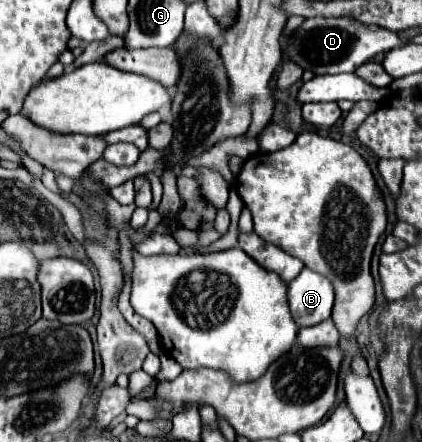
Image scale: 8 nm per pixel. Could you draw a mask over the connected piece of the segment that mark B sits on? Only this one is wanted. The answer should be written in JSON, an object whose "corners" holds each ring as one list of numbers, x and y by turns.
{"corners":[[304,267,302,273,288,283,288,305,300,329,318,325,332,315,334,287,328,277]]}

